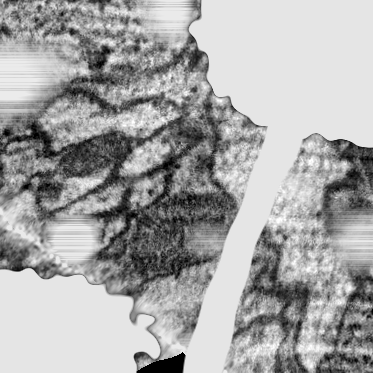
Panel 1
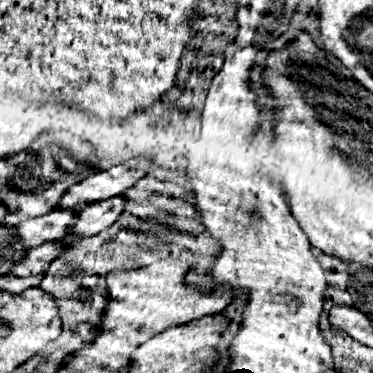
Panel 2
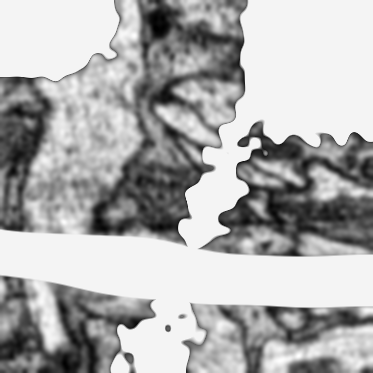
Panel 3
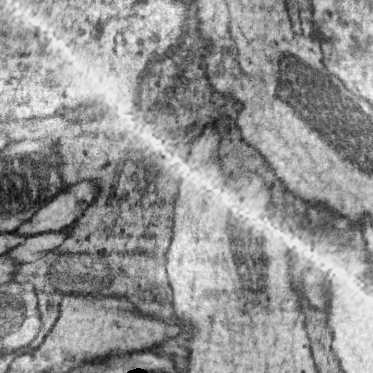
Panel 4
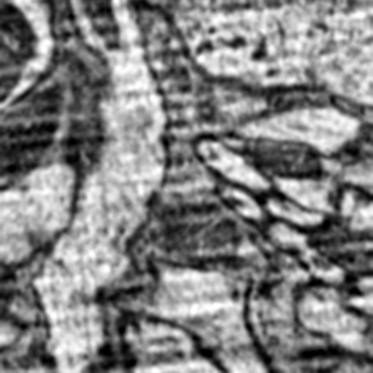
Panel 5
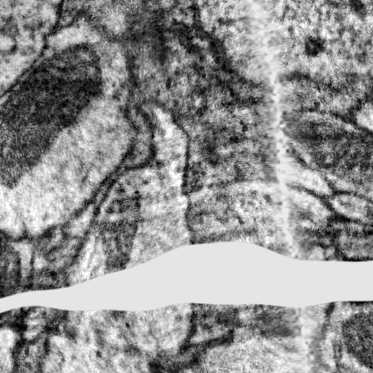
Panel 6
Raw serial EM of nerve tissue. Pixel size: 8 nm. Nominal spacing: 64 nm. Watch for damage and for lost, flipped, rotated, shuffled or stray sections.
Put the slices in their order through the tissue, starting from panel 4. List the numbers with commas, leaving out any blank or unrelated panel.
4, 6, 2, 5, 1, 3

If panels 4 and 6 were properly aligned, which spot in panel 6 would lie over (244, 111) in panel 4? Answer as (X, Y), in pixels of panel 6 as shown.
(136, 114)

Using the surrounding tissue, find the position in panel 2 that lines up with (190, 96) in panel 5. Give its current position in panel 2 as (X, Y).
(181, 115)

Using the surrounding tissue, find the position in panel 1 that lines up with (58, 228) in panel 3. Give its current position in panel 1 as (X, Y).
(325, 263)

